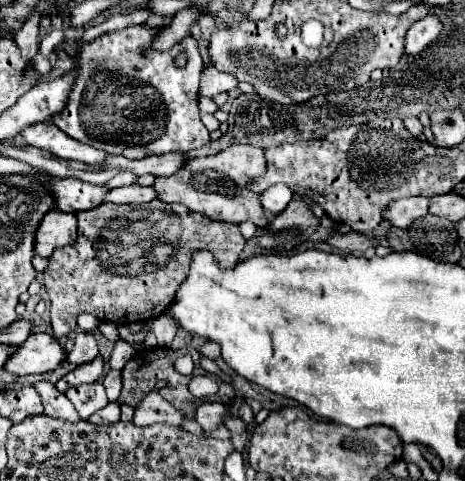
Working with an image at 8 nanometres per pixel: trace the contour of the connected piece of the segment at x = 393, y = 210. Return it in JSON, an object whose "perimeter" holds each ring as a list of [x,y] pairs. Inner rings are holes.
{"perimeter":[[[408,197],[390,201],[382,213],[382,219],[394,227],[408,227],[414,219],[424,217],[426,213],[428,213],[426,197]]]}

